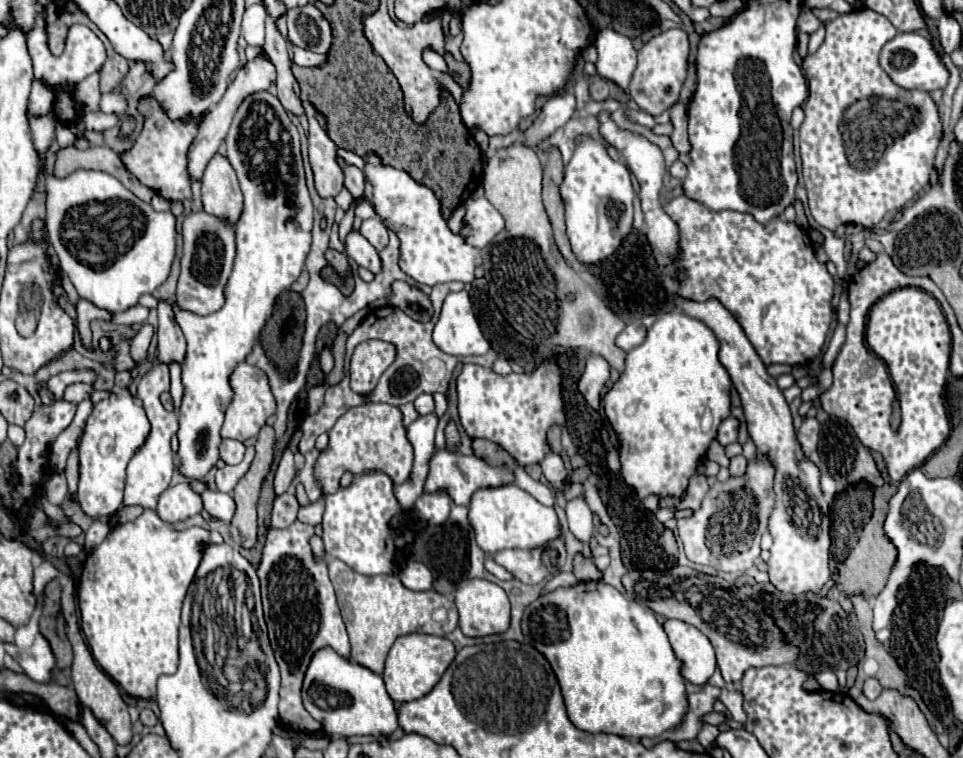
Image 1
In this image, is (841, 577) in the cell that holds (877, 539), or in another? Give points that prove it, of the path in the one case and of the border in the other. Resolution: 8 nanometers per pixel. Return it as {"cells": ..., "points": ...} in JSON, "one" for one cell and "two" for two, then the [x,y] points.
{"cells":"one","points":[[862,563]]}

